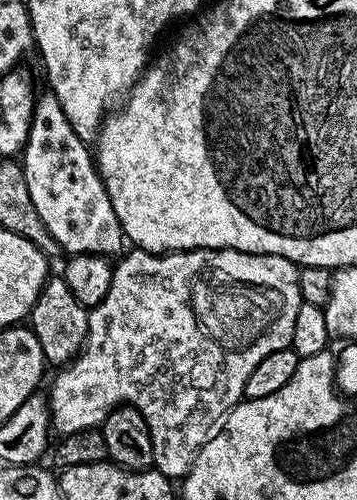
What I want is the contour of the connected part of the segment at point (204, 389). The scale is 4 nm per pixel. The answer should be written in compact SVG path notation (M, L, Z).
M196 248L190 252L164 254L140 250L129 251L116 261L111 278L111 290L107 290L107 298L103 298L103 302L89 309L89 329L85 345L58 371L61 373L54 378L53 385L50 386L49 392L47 391L51 428L58 437L75 434L84 428L100 428L107 414L111 414L111 410L115 410L120 404L129 404L137 408L139 414L143 414L151 430L153 468L170 478L184 478L189 473L189 467L197 457L197 452L208 442L215 426L220 425L225 415L235 405L241 403L245 396L247 378L251 378L251 370L255 370L255 366L259 366L259 362L263 362L267 354L275 354L275 350L283 350L292 345L295 314L299 314L299 306L303 302L297 285L299 268L282 256L260 256L257 252L240 252L234 248Z

